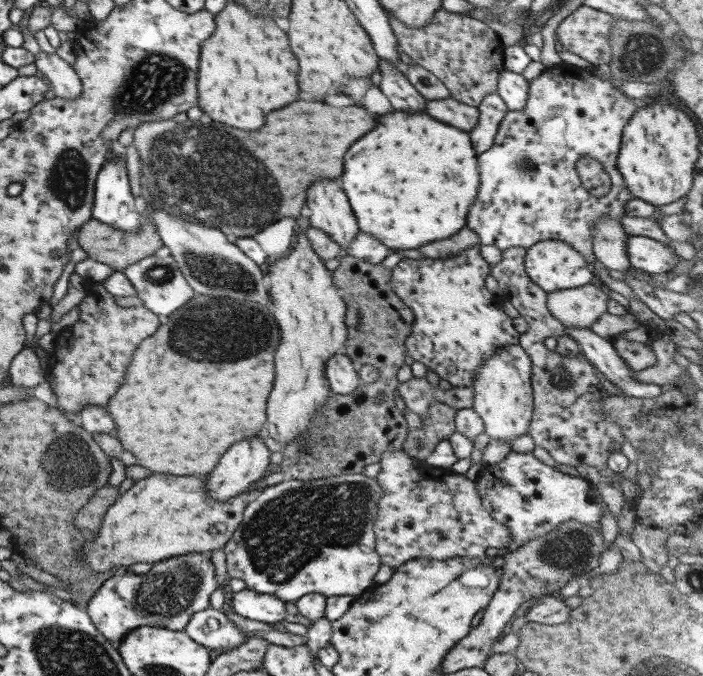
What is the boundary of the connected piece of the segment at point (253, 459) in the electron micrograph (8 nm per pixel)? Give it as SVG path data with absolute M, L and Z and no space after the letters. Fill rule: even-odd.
M254 436L248 440L240 440L228 448L228 452L220 458L216 470L206 476L206 487L212 499L226 502L229 498L248 490L257 483L262 482L268 466L270 466L270 450L266 448L262 436Z

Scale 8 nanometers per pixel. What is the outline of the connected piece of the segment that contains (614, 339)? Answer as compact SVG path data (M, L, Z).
M623 333L612 335L608 339L631 370L640 371L644 370L644 368L649 370L651 366L658 362L651 345L626 340Z

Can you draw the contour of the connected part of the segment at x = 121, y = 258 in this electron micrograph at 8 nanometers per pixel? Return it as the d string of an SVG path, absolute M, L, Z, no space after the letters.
M141 204L140 206L142 222L140 223L141 227L137 233L123 232L123 230L118 230L94 218L85 222L79 228L77 242L80 244L80 247L88 253L88 258L96 260L96 262L108 264L108 266L112 267L115 271L122 271L132 263L138 262L142 258L152 256L157 250L165 246L158 234L156 225L151 219L151 210L146 204Z

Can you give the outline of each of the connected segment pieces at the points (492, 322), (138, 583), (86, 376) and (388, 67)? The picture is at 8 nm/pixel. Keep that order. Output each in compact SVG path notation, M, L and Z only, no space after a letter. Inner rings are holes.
M480 244L447 259L403 258L391 270L390 288L414 315L405 342L406 353L453 387L470 387L477 368L496 349L508 343L519 344L520 333L502 309L501 296L486 287L490 274L491 268L480 253Z
M188 553L155 562L146 574L112 575L89 600L86 611L96 628L115 646L128 631L139 626L182 631L195 612L210 607L210 596L219 588L216 570L206 553Z
M102 281L96 284L96 291L88 289L84 299L79 302L78 308L79 319L70 326L68 332L60 336L60 342L56 340L56 346L48 363L50 373L53 372L56 377L55 383L51 384L47 377L47 382L53 388L58 400L56 408L71 418L74 418L77 413L81 415L82 410L88 406L100 406L106 409L108 400L112 398L112 394L116 394L122 382L122 376L128 368L133 352L145 338L152 336L158 330L163 321L163 318L144 306L119 306L116 303L116 297L106 290Z
M380 60L380 90L391 102L393 110L404 112L426 112L426 99L412 86L407 76L394 64Z

